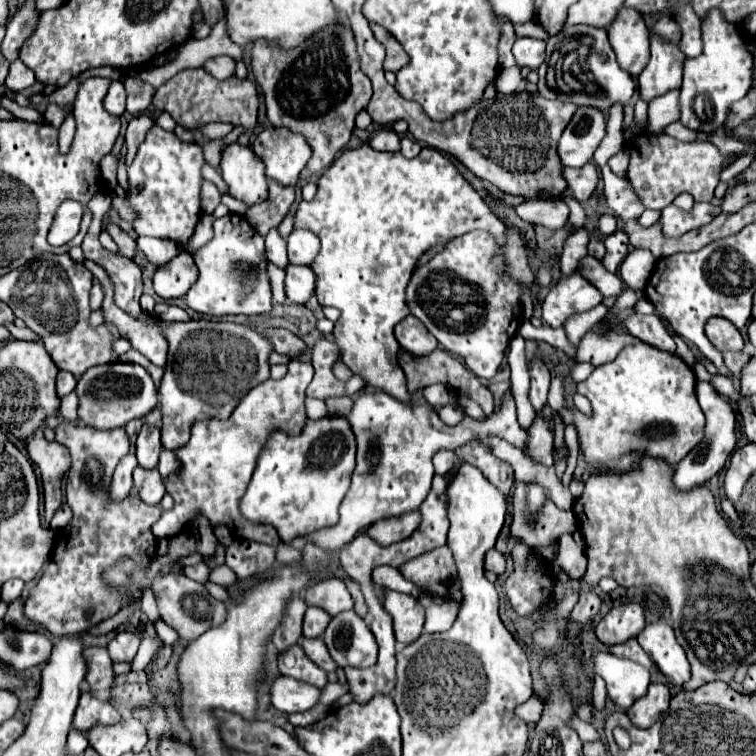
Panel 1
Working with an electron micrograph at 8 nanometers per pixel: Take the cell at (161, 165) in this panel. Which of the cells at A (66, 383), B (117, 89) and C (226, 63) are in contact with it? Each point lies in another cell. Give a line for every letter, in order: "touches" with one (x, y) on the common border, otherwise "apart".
A: apart
B: apart
C: apart

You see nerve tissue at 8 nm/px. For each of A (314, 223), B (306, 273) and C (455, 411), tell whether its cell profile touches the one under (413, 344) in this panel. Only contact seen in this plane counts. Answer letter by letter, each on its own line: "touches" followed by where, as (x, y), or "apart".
A: touches (394, 328)
B: apart
C: apart

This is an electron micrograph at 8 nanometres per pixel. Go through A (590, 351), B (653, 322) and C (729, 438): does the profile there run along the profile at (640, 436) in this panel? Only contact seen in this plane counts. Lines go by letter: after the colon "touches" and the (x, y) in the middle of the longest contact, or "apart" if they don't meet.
A: touches (618, 354)
B: touches (654, 346)
C: touches (704, 425)

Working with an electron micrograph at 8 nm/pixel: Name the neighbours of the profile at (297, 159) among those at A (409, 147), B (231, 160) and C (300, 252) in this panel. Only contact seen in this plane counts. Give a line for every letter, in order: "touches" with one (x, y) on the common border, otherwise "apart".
A: apart
B: touches (260, 161)
C: apart

